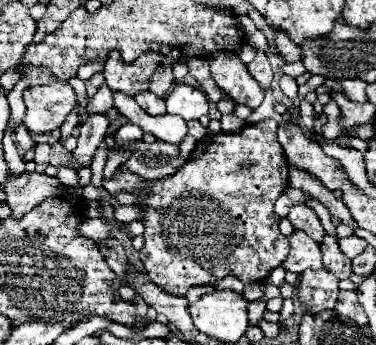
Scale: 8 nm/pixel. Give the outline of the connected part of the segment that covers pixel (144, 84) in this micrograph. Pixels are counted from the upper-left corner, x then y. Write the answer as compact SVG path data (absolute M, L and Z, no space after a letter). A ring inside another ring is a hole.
M114 48L114 52L108 54L108 60L104 62L104 78L110 90L124 92L128 96L134 96L138 92L148 90L150 74L158 68L160 54L146 54L146 58L138 58L134 64L126 64L120 56L120 52Z

